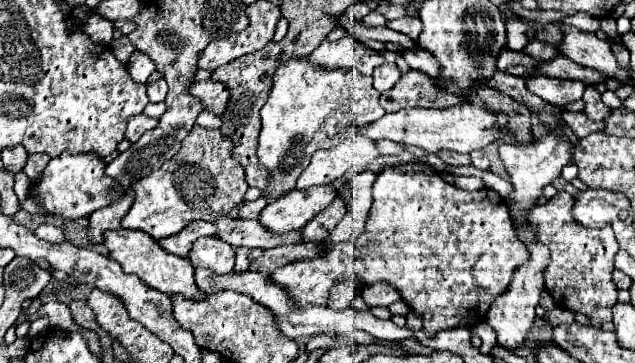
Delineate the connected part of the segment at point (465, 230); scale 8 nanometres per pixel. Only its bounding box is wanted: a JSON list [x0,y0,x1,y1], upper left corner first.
[268,163,530,335]

